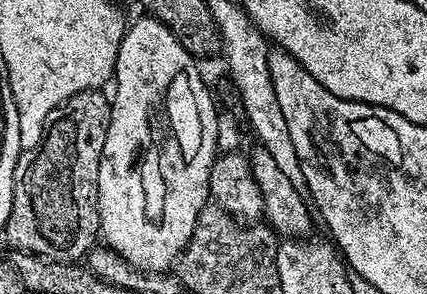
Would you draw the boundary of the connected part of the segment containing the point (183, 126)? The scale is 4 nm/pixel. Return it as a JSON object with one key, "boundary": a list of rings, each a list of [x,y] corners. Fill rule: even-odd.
{"boundary":[[[142,16],[139,22],[131,21],[118,45],[110,123],[98,173],[98,224],[105,245],[138,270],[169,271],[192,240],[198,217],[211,201],[210,173],[219,153],[216,144],[219,111],[210,107],[210,90],[198,66],[177,36],[149,16]]]}

